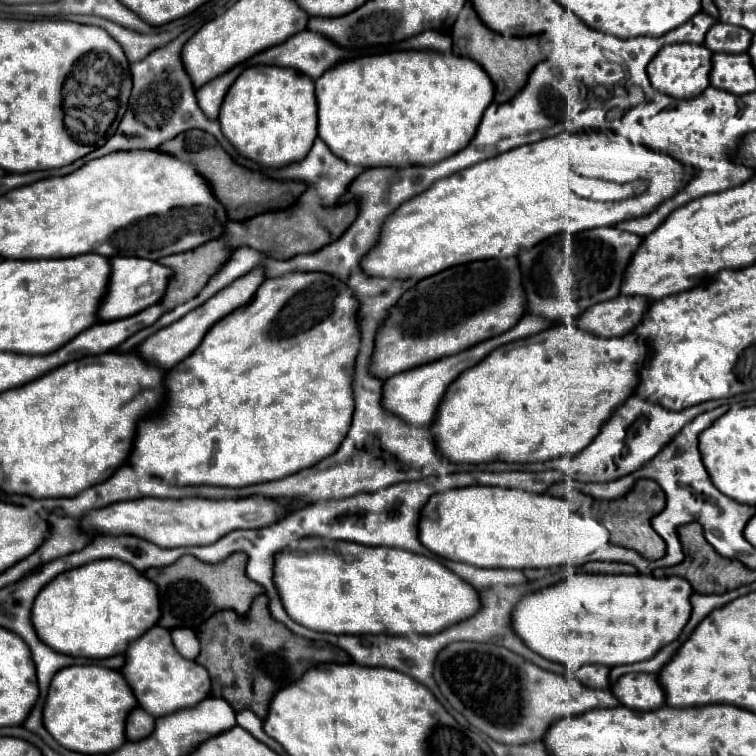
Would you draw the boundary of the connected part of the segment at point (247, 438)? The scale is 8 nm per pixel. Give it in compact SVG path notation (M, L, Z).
M298 272L298 274L286 274L282 278L268 278L256 292L258 294L248 302L248 306L240 306L232 314L218 320L208 330L208 334L204 336L202 344L194 350L194 354L190 354L186 360L182 360L168 372L166 406L162 414L156 414L138 424L136 444L130 454L130 466L134 466L136 470L144 470L150 476L160 476L166 482L174 480L186 486L188 484L210 484L210 486L240 488L240 486L250 486L250 484L260 484L260 482L270 482L270 480L290 476L302 468L310 468L318 464L322 458L338 450L352 422L352 412L354 412L352 376L354 376L354 364L356 364L356 356L360 348L360 330L358 330L358 318L356 318L360 310L358 310L358 302L352 290L348 288L346 292L344 282L330 274Z

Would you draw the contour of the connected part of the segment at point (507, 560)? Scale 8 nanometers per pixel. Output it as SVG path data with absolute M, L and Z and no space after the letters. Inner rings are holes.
M466 486L452 488L428 498L418 520L420 542L436 556L466 562L478 568L550 568L562 564L584 562L590 552L608 546L608 530L590 514L580 514L564 498L550 494L534 494L514 488Z

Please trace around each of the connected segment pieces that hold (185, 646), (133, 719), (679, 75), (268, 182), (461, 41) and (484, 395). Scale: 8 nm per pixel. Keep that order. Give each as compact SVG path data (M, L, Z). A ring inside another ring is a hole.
M174 628L174 630L172 630L172 640L174 640L176 650L178 650L184 658L194 660L194 658L198 656L198 652L200 652L200 642L198 642L194 630L190 630L190 628Z
M134 708L130 712L130 718L126 718L126 738L128 740L142 740L148 738L154 730L154 716L146 714L142 708Z
M670 44L664 46L648 64L648 76L656 90L674 98L692 98L710 86L712 54L704 44Z
M188 130L184 134L178 134L176 138L164 142L158 150L174 154L178 158L186 158L188 162L192 162L204 174L204 178L210 182L214 194L218 198L222 198L222 204L228 206L228 210L230 210L228 216L232 220L246 220L246 218L252 218L252 216L262 214L262 212L288 208L306 190L306 182L300 182L300 180L276 182L276 180L264 176L262 172L238 166L228 156L228 152L218 144L218 140L212 134L204 132L204 130Z
M466 2L466 6L462 8L462 14L458 14L458 20L452 26L452 40L454 40L454 54L474 58L488 72L488 76L492 78L492 82L496 86L494 102L512 100L514 94L526 84L530 70L538 62L544 60L542 54L538 54L538 46L540 46L538 36L510 38L510 36L494 34L494 30L490 30L488 26L482 26L482 22L478 20L478 14L474 14L474 6L470 6L470 2Z
M560 322L530 338L496 348L480 364L462 372L448 388L432 422L440 454L450 462L546 462L582 452L600 432L602 424L622 402L634 394L638 370L642 370L646 346L634 334L600 338L574 324Z

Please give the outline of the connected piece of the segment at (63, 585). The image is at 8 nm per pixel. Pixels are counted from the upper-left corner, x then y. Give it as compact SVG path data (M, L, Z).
M94 560L58 574L40 590L32 606L32 624L38 638L60 654L82 658L110 658L116 654L124 654L128 644L134 638L142 636L148 628L152 628L158 618L160 606L156 584L122 560Z

